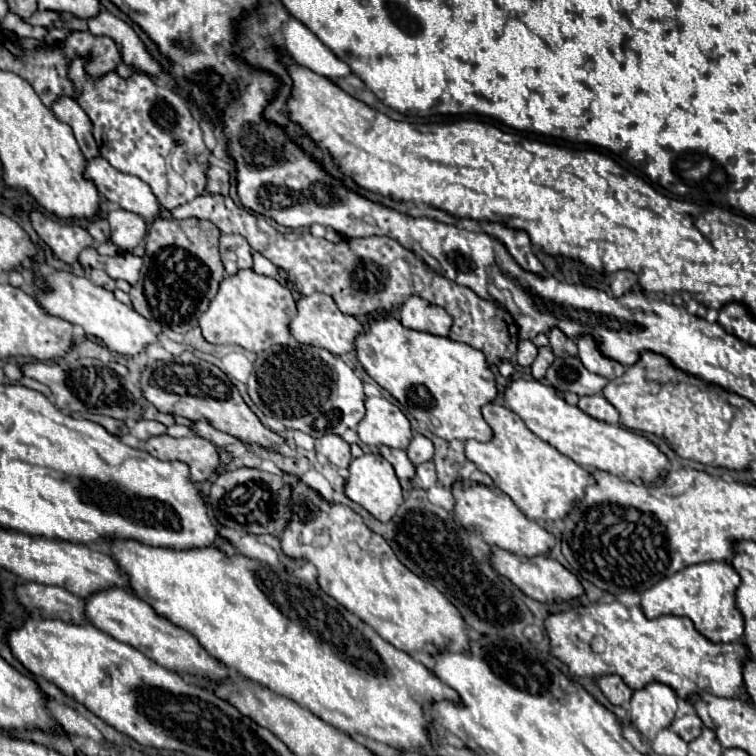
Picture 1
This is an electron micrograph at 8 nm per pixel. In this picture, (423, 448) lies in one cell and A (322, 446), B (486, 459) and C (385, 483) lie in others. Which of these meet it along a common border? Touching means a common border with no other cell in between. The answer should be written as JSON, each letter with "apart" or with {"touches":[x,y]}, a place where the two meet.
{"A":"apart","B":"apart","C":"apart"}

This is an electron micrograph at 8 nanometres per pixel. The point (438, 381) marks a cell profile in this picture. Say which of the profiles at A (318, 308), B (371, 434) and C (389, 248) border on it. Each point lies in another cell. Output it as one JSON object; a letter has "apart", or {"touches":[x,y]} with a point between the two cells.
{"A":{"touches":[355,338]},"B":{"touches":[397,403]},"C":{"touches":[471,346]}}

